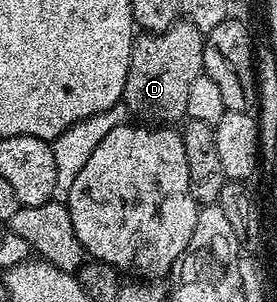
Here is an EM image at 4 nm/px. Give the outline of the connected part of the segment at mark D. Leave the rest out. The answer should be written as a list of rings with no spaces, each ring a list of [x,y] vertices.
[[[180,20],[173,23],[170,28],[163,34],[149,34],[146,32],[140,33],[138,37],[132,41],[131,44],[131,63],[129,64],[129,76],[125,80],[125,88],[123,89],[123,96],[121,99],[122,105],[127,107],[128,115],[134,116],[135,114],[140,123],[143,124],[175,124],[186,115],[187,105],[189,104],[189,88],[193,84],[193,80],[197,80],[197,76],[203,73],[203,39],[204,34],[200,32],[193,23],[186,20]]]

